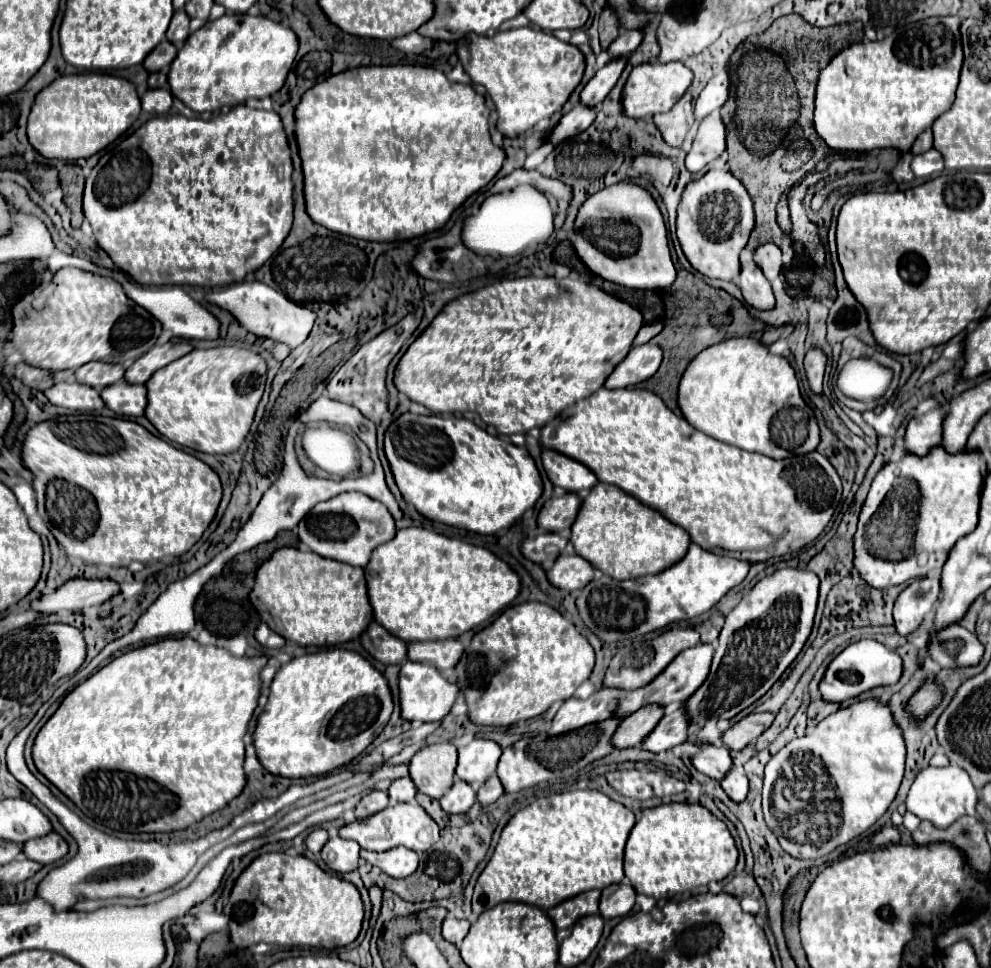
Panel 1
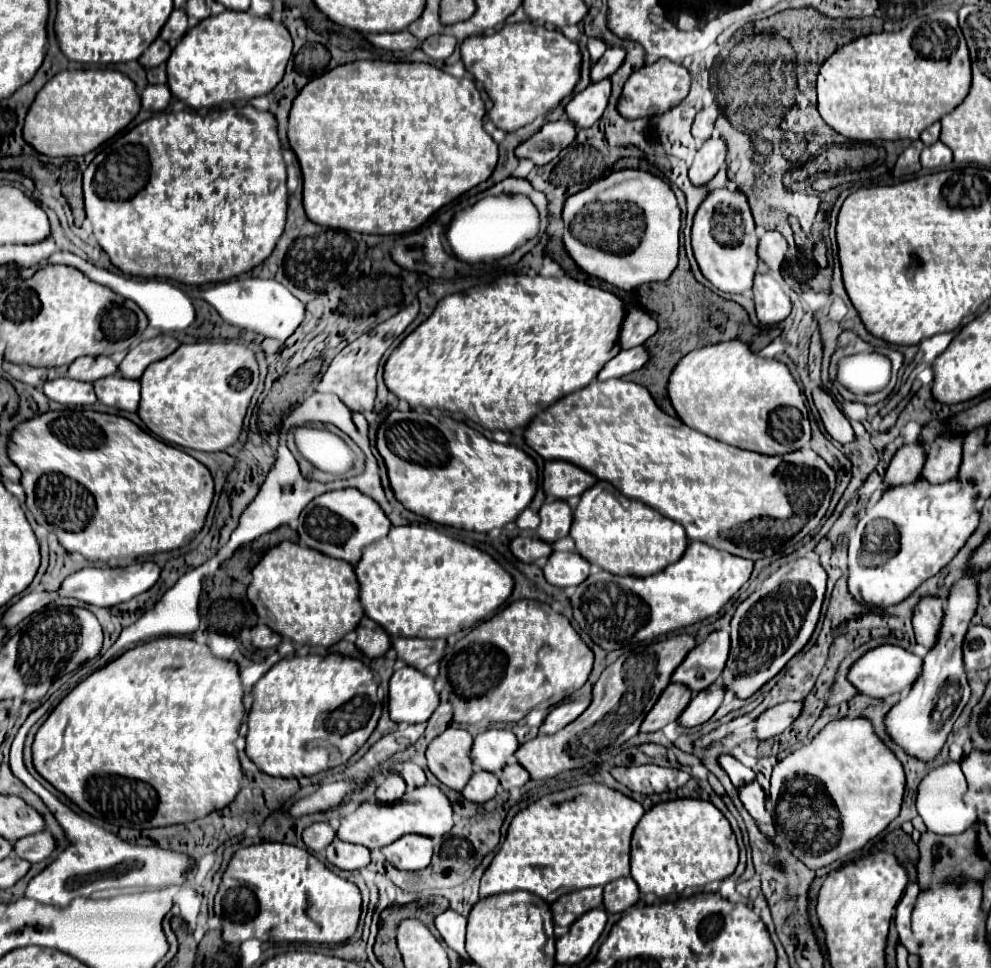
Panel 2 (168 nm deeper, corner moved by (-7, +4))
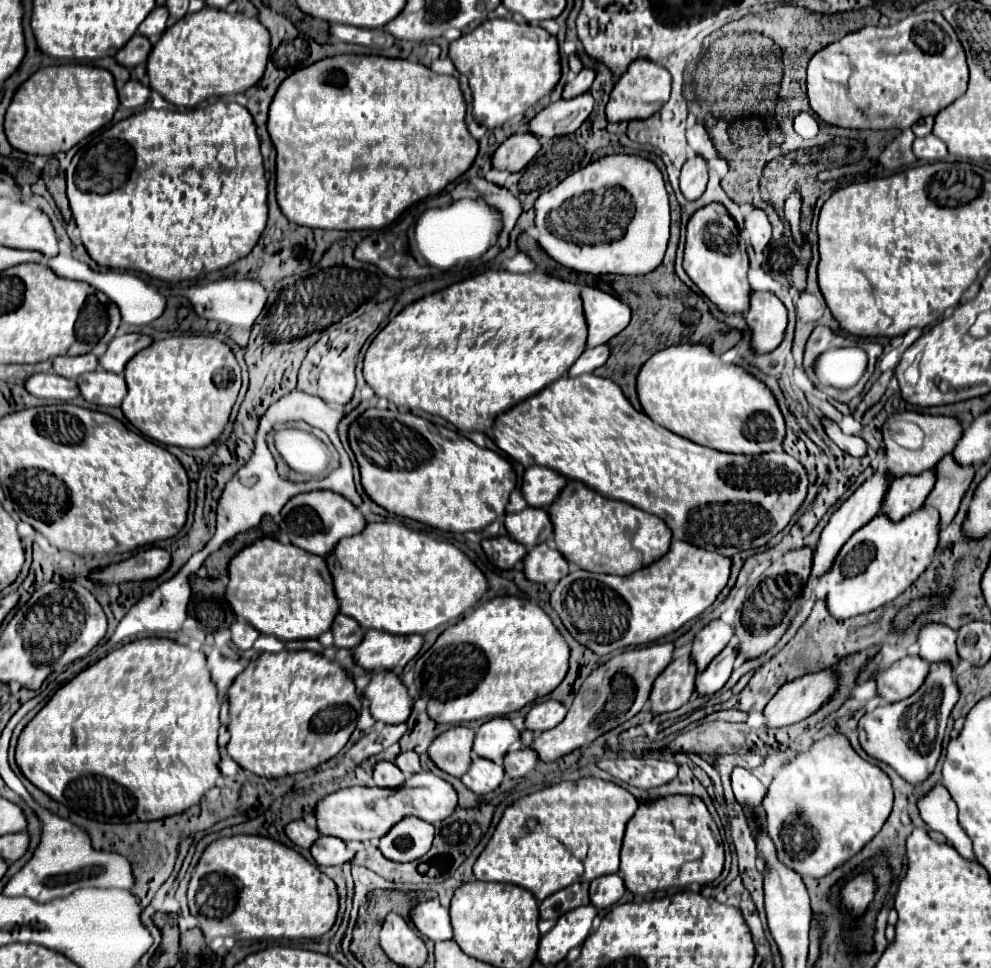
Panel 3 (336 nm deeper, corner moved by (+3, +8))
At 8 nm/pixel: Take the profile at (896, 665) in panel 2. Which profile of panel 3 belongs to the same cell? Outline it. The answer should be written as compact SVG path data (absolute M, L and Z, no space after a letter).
M905 657L885 669L877 677L877 691L889 703L897 703L913 695L929 675L929 663L921 657Z

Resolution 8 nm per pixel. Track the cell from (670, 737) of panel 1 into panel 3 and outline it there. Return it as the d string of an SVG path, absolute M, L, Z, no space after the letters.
M727 645L715 659L709 663L709 667L697 675L697 695L711 695L721 691L721 687L727 683L733 671L733 663L737 659L737 649L733 645Z

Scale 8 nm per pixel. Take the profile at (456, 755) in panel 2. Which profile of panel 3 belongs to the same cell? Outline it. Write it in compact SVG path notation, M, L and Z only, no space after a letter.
M469 727L449 729L431 743L429 757L439 769L447 771L453 777L461 777L471 765L473 737L475 731Z

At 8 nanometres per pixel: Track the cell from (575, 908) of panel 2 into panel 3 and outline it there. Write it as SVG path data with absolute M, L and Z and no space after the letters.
M573 883L557 893L553 893L551 897L547 897L541 905L541 919L553 919L557 921L563 913L567 913L569 909L581 907L585 903L589 903L589 887L585 883Z

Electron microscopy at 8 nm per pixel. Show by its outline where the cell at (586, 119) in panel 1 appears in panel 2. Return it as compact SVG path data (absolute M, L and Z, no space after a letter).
M559 119L555 123L545 123L539 133L521 143L515 149L519 159L533 159L537 165L545 165L557 157L577 135L577 127L569 119Z

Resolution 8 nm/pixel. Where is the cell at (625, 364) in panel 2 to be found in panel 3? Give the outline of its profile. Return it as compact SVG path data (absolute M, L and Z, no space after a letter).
M599 345L599 347L593 347L593 349L585 349L583 355L571 365L571 369L567 371L567 375L569 377L577 377L577 375L583 375L583 373L593 373L607 359L609 359L609 347L607 345Z

